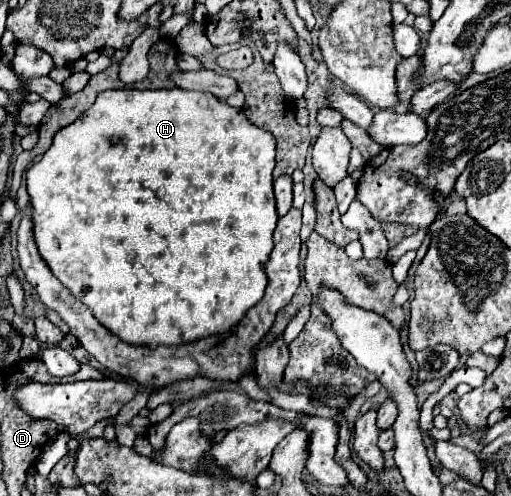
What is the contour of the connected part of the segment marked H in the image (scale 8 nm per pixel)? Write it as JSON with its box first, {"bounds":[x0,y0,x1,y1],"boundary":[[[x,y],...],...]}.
{"bounds":[27,88,277,346],"boundary":[[[123,88],[123,90],[107,90],[103,94],[99,94],[99,98],[95,100],[95,104],[81,116],[77,118],[73,124],[65,126],[55,138],[51,148],[43,154],[43,158],[39,162],[35,162],[29,170],[27,170],[27,192],[31,198],[31,208],[33,208],[33,238],[35,244],[39,248],[41,258],[45,260],[45,264],[49,266],[49,270],[53,272],[53,276],[67,288],[71,290],[71,294],[75,294],[75,298],[81,298],[81,302],[85,306],[91,308],[91,312],[95,314],[97,322],[103,322],[103,326],[107,326],[107,330],[111,330],[113,334],[117,334],[119,338],[123,338],[123,342],[131,342],[135,346],[181,346],[187,342],[197,342],[199,338],[209,338],[211,334],[223,334],[223,330],[231,330],[231,326],[235,326],[235,322],[239,322],[239,318],[243,318],[243,314],[247,314],[247,310],[259,302],[259,298],[263,298],[263,290],[267,286],[267,274],[263,274],[263,262],[267,262],[269,254],[271,254],[271,246],[273,246],[273,238],[271,234],[275,232],[275,224],[277,224],[277,208],[275,196],[273,196],[273,166],[275,166],[275,138],[271,132],[255,128],[241,110],[231,108],[227,102],[219,102],[213,94],[207,92],[187,92],[181,88],[171,88],[171,90],[133,90],[133,88]]]}

